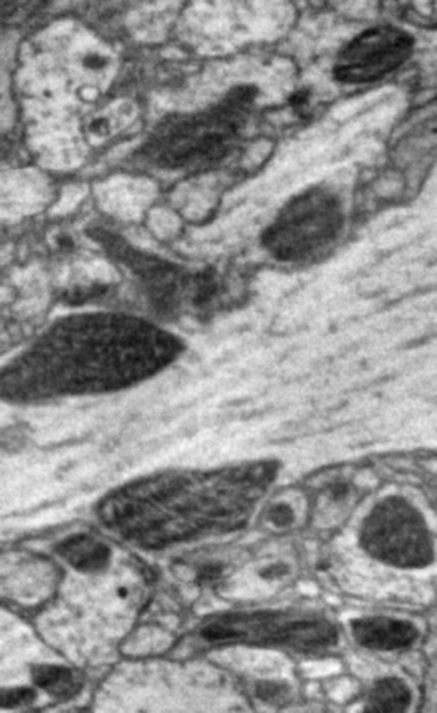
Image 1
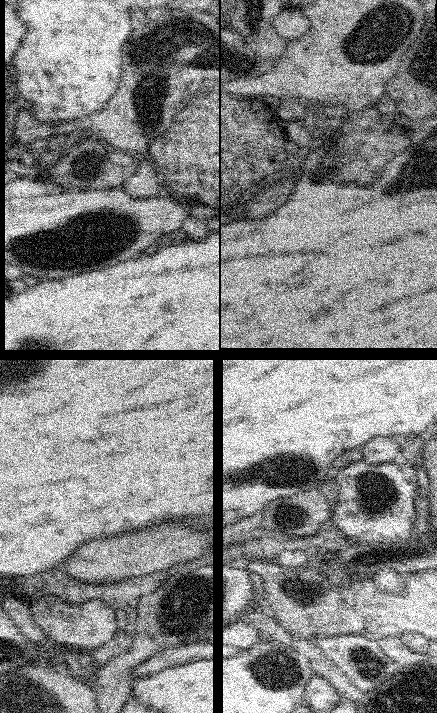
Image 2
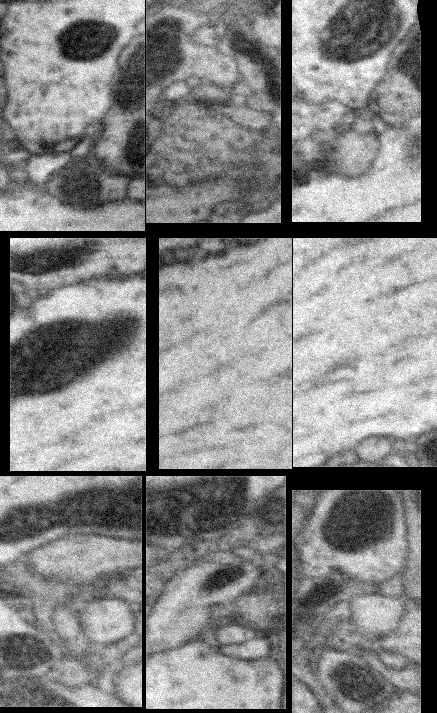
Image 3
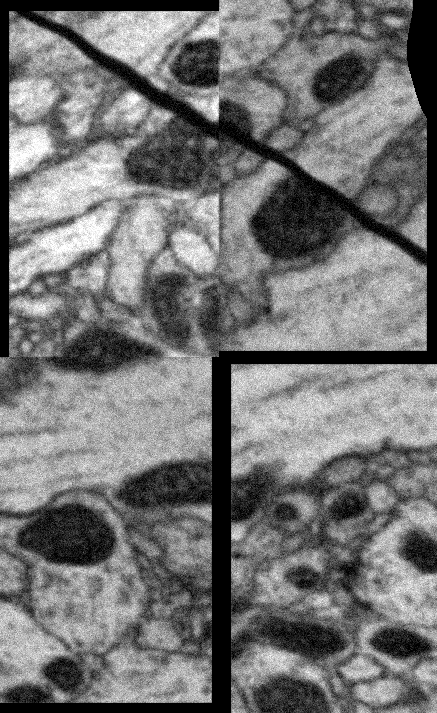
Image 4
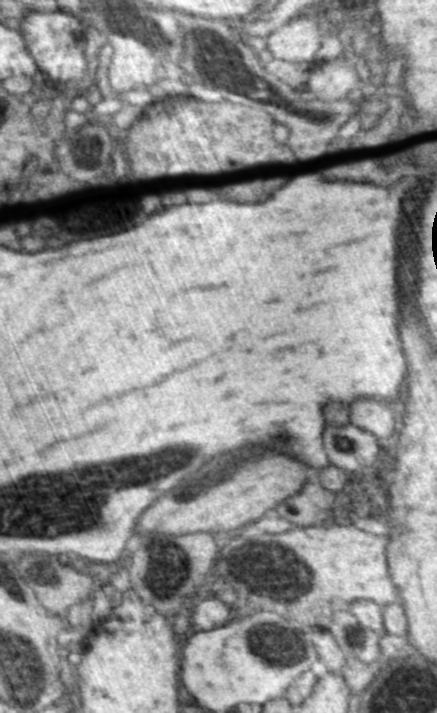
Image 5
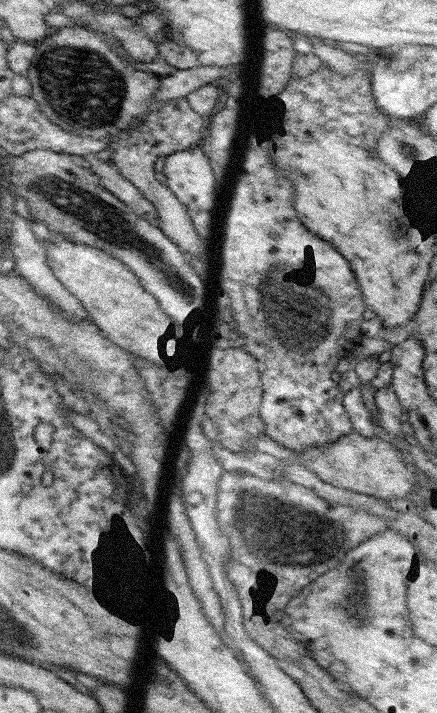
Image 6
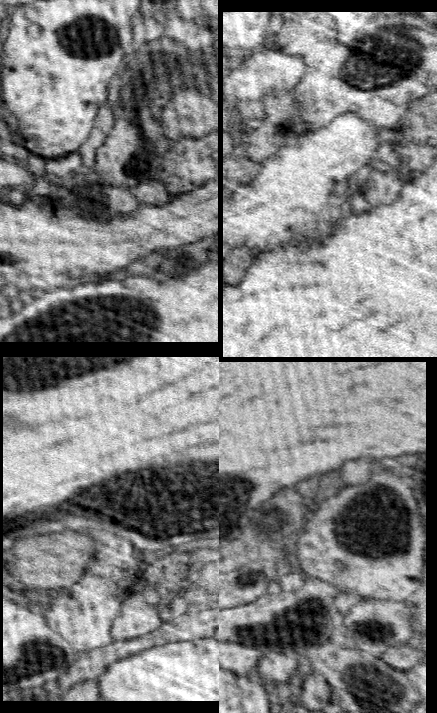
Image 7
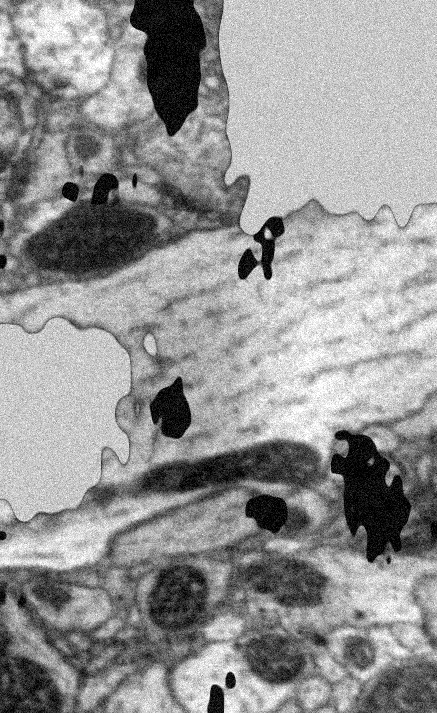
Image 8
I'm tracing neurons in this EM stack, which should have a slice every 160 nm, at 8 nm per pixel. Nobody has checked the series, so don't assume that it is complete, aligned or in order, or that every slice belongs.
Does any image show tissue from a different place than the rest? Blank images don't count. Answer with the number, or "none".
6

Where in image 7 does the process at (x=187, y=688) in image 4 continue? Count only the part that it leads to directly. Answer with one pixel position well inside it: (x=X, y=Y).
(x=200, y=681)

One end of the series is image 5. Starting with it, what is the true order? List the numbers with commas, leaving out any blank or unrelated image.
5, 8, 2, 3, 7, 1, 4

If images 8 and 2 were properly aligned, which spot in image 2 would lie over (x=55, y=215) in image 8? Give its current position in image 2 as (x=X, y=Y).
(x=60, y=208)

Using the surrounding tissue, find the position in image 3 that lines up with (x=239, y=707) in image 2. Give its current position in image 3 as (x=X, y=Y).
(x=229, y=700)

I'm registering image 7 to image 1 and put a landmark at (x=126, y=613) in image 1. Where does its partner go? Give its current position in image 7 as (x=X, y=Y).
(x=128, y=600)

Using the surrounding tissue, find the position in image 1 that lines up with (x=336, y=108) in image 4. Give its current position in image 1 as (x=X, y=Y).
(x=353, y=101)

